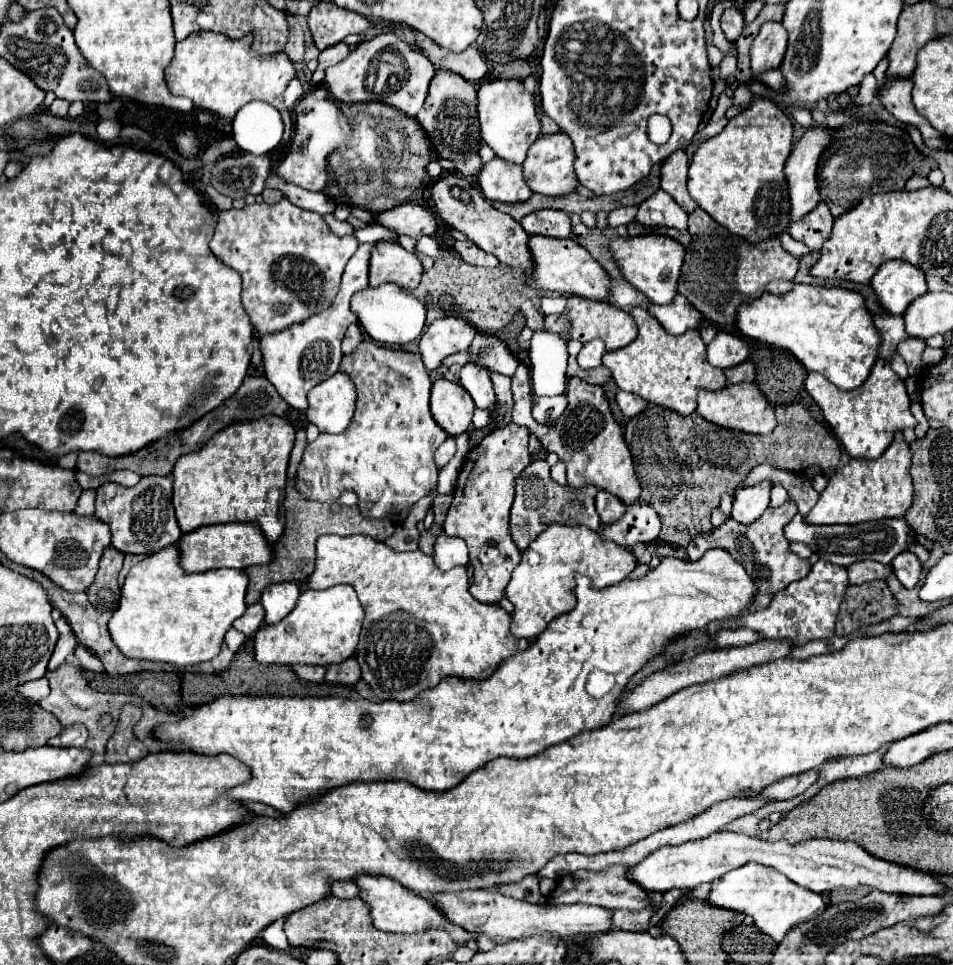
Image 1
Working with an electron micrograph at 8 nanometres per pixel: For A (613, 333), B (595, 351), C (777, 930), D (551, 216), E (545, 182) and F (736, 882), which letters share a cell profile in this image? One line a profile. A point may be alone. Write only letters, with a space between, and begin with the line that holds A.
A
B
C F
D
E

